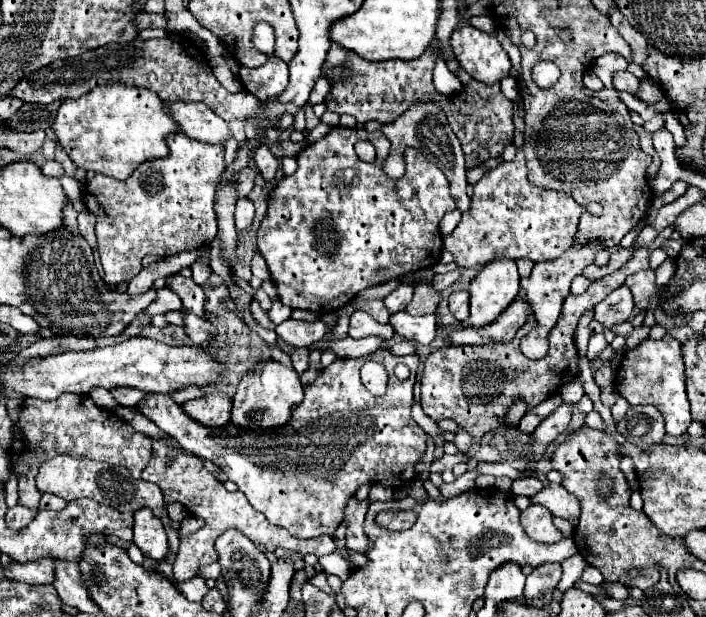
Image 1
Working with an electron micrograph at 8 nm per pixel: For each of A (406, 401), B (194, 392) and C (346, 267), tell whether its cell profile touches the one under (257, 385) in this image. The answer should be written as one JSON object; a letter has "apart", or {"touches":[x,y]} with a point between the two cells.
{"A":{"touches":[276,427]},"B":"apart","C":"apart"}

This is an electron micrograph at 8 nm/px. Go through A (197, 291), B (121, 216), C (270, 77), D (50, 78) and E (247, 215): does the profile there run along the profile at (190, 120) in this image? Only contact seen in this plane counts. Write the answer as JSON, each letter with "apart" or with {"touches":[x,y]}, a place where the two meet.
{"A":"apart","B":{"touches":[199,140]},"C":"apart","D":{"touches":[197,102]},"E":"apart"}

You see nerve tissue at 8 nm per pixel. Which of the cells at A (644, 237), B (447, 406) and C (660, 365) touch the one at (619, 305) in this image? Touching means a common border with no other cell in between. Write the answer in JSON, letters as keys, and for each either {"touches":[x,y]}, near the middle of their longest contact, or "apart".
{"A":"apart","B":{"touches":[607,295]},"C":"apart"}

